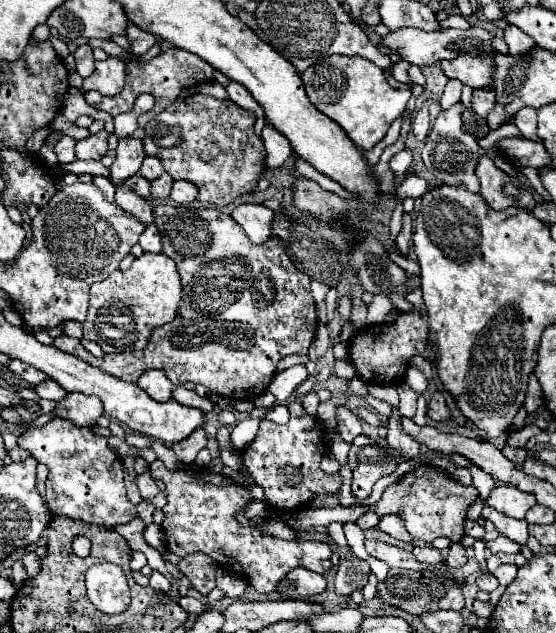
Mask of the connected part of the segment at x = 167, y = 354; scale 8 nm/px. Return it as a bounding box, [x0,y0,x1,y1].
[54,205,316,401]

